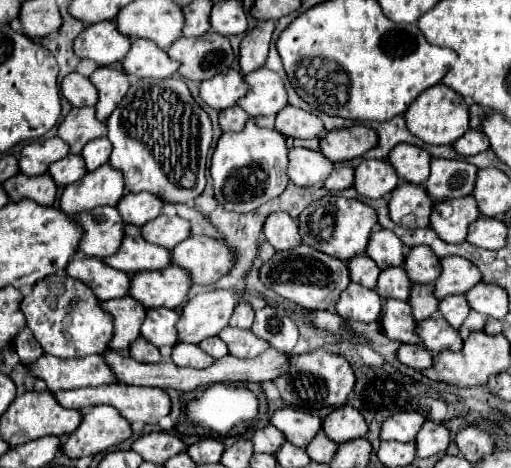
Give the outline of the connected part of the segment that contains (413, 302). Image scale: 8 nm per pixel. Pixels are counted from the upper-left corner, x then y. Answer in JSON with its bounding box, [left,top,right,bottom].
[408,283,438,321]

